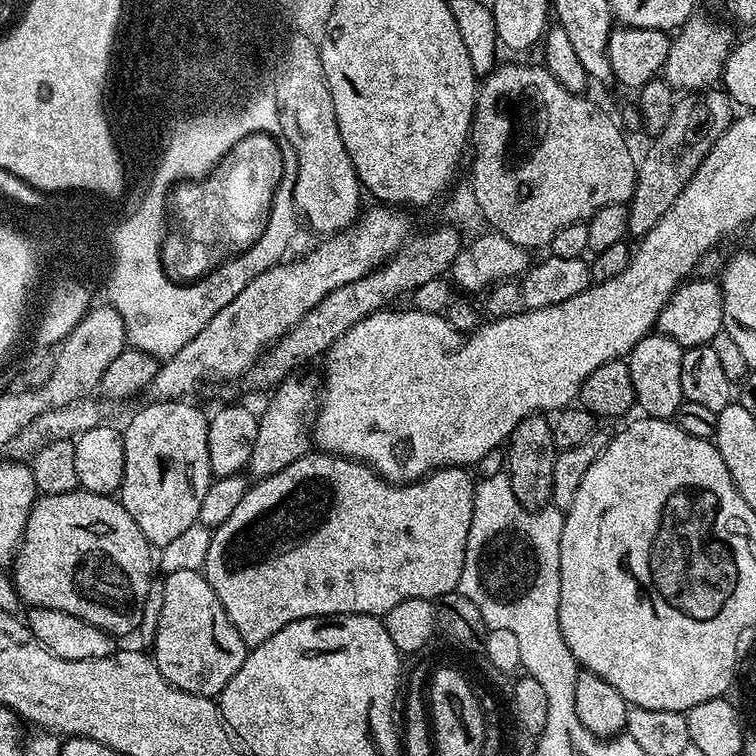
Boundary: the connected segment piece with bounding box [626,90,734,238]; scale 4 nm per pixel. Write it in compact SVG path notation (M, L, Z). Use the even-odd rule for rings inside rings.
M699 90L681 95L673 103L670 122L662 126L657 136L651 137L652 145L645 150L644 157L639 157L634 194L626 205L629 237L642 238L647 232L654 230L654 226L658 226L662 214L666 214L666 210L674 206L674 198L682 194L694 170L698 170L706 154L710 154L714 142L718 142L722 133L732 125L733 101L723 90L712 91L714 90Z

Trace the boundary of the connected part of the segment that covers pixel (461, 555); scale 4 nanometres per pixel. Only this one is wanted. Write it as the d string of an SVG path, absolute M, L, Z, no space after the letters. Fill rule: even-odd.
M309 450L302 458L298 458L294 462L290 462L290 466L286 466L282 470L278 470L276 474L270 474L264 480L256 480L249 487L248 493L242 498L242 502L238 502L240 508L292 508L292 512L272 512L272 516L268 516L268 520L284 520L284 524L312 524L312 516L316 516L316 524L320 524L320 532L312 532L312 540L308 540L308 544L300 544L300 548L296 548L296 552L288 552L288 556L276 556L276 560L268 560L268 564L260 564L260 568L248 568L248 528L217 528L212 532L212 541L209 550L206 553L206 560L202 569L205 578L210 582L210 586L214 590L214 594L218 594L218 602L222 602L222 606L226 610L226 614L230 618L230 622L234 622L234 630L238 630L238 634L242 638L242 642L248 645L249 649L254 649L262 642L266 642L266 638L270 638L274 634L278 634L278 630L282 630L290 622L301 620L302 618L310 618L311 616L337 616L338 614L358 614L359 616L375 616L383 618L390 610L394 610L394 606L398 606L398 602L406 602L410 598L422 598L423 600L435 601L437 596L446 594L447 592L457 591L460 587L460 579L462 578L462 566L466 558L466 538L474 530L472 524L472 515L478 512L478 504L476 508L476 492L472 489L472 480L467 476L463 467L455 468L437 468L434 472L429 472L420 480L413 480L410 484L393 484L390 480L385 480L374 469L368 467L367 464L361 464L359 460L348 460L344 456L334 456L330 452L323 450Z

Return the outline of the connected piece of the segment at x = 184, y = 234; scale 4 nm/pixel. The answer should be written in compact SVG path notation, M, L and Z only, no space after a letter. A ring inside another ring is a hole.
M261 130L241 135L205 178L185 180L171 188L168 216L176 233L169 233L160 247L161 266L171 282L197 281L222 262L247 252L263 236L283 177L283 147L266 133Z

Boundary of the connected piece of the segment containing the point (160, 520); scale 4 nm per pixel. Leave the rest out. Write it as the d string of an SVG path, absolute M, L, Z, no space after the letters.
M157 399L156 404L140 408L132 416L128 425L123 425L124 433L124 477L120 483L118 499L124 508L138 522L138 530L148 543L157 549L164 549L174 538L200 519L200 503L206 498L206 490L214 479L210 470L209 454L206 450L206 430L208 416L200 408L188 404L187 399Z

